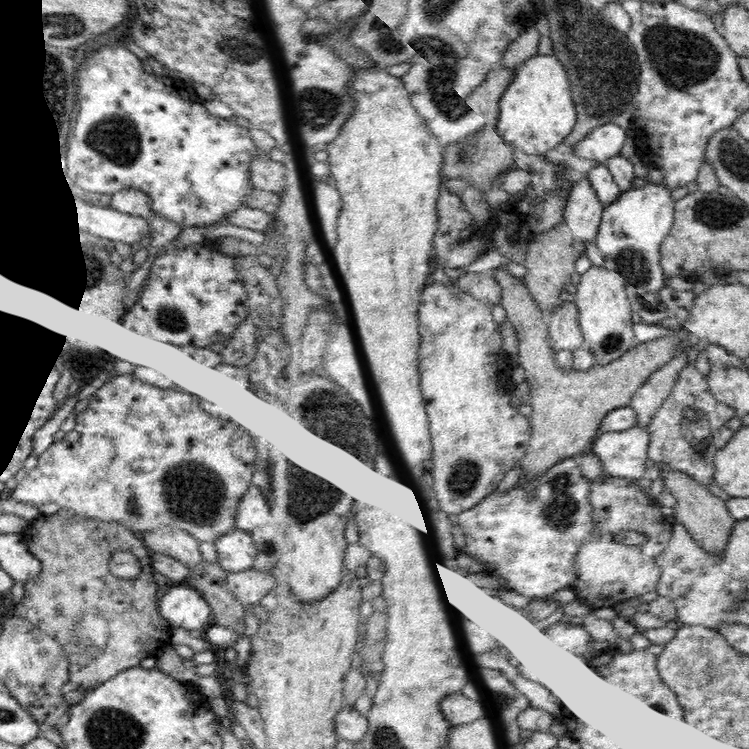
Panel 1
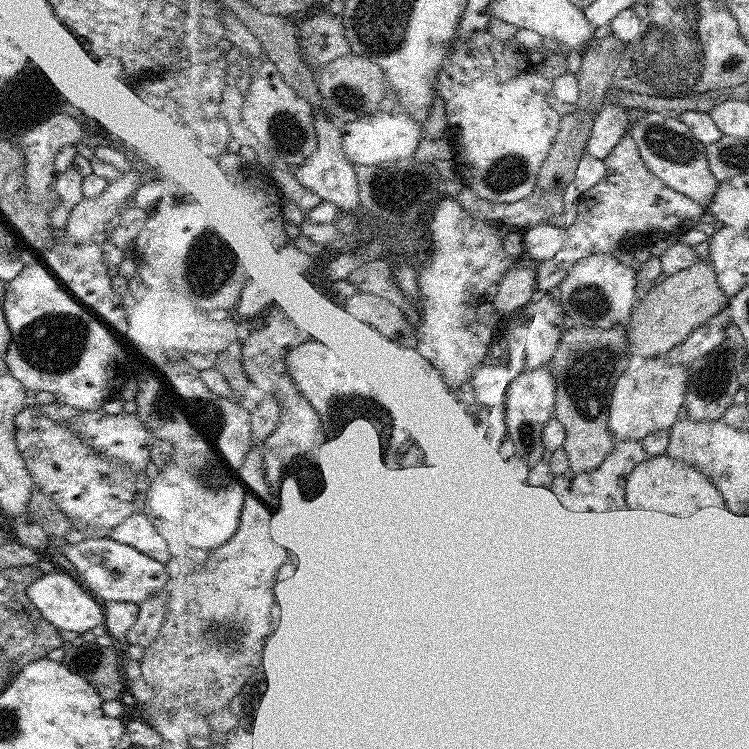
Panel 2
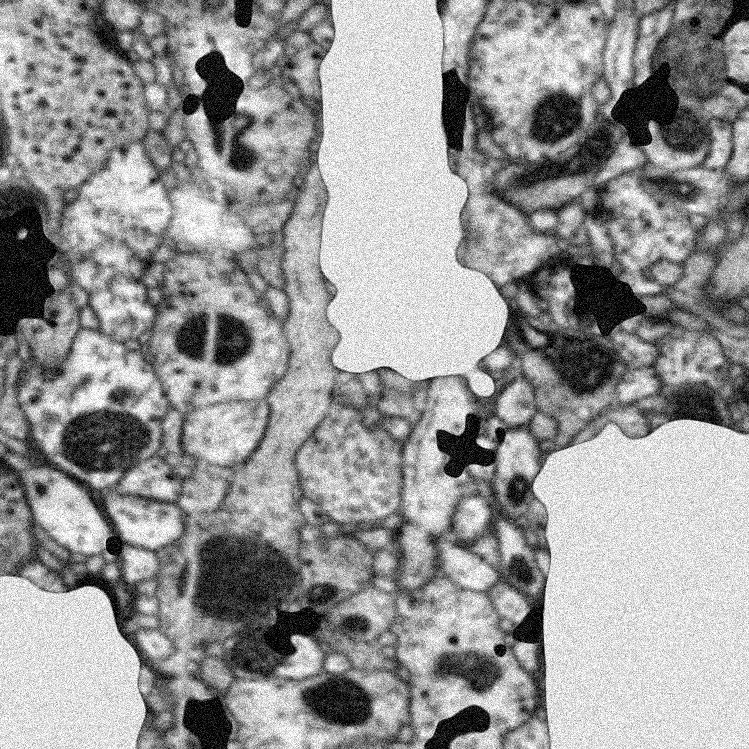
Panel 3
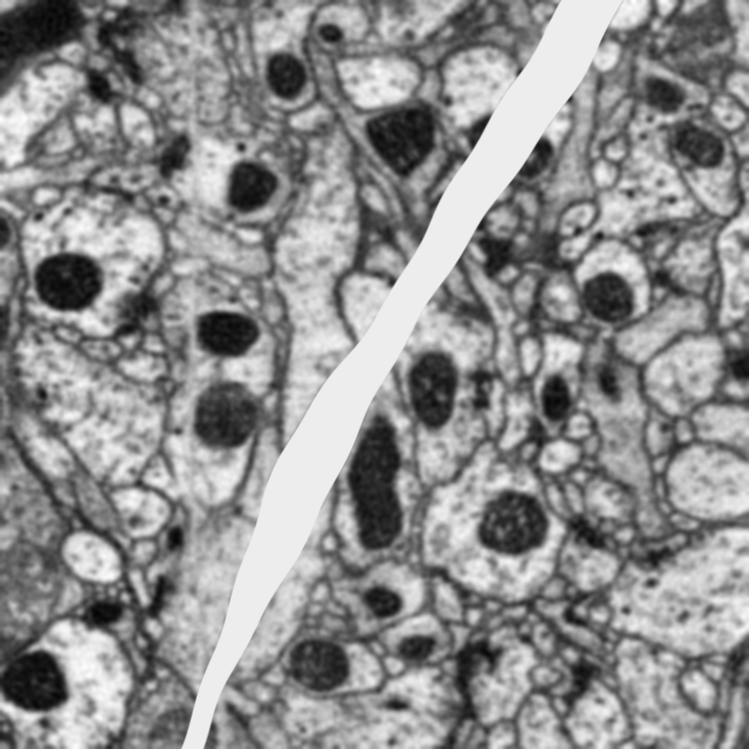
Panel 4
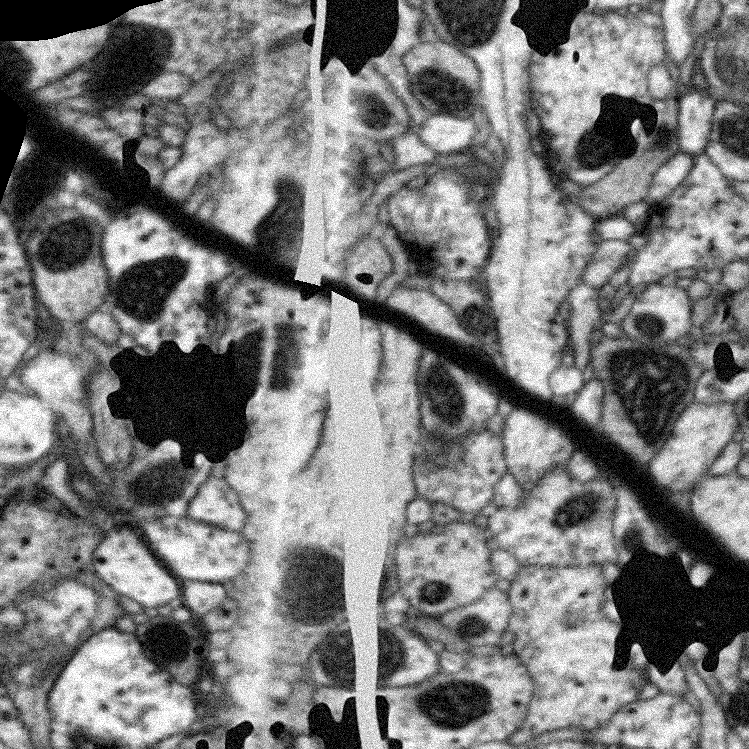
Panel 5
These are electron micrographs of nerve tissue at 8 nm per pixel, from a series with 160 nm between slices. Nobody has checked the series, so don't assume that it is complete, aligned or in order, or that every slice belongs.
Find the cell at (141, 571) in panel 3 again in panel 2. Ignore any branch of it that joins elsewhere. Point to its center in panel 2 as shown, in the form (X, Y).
(119, 618)

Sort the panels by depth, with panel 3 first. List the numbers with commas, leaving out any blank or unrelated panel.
3, 5, 2, 4, 1

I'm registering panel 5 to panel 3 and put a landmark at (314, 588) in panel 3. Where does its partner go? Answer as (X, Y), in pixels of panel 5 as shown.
(421, 587)

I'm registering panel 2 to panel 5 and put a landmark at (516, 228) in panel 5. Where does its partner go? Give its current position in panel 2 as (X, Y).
(439, 243)

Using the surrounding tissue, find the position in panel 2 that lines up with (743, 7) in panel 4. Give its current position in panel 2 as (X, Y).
(713, 23)

